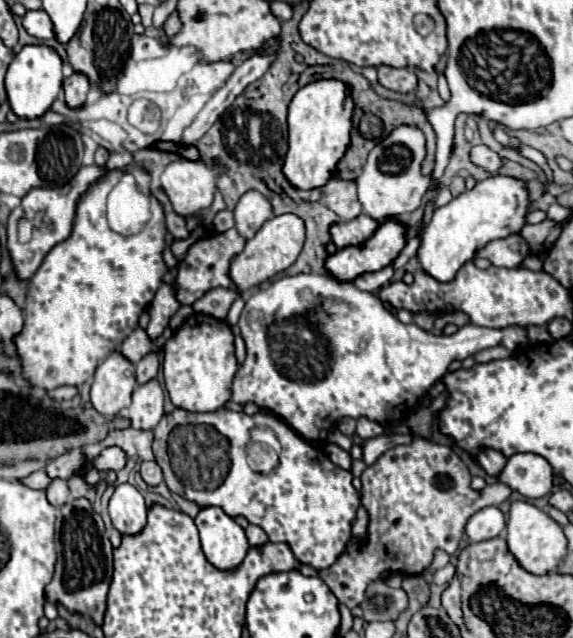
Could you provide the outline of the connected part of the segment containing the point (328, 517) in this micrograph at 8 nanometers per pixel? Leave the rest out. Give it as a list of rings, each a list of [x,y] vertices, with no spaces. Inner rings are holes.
[[[175,408],[171,414],[165,414],[161,418],[153,434],[155,434],[153,440],[155,462],[161,466],[165,484],[173,494],[183,496],[201,508],[219,506],[231,518],[245,516],[249,524],[255,524],[265,530],[269,542],[287,544],[301,564],[311,564],[317,570],[329,568],[345,552],[347,542],[351,538],[351,520],[355,520],[355,512],[361,504],[351,484],[353,474],[333,464],[325,454],[325,450],[309,444],[281,418],[275,418],[273,414],[267,412],[257,412],[253,416],[247,416],[245,412],[233,412],[227,408],[219,408],[215,412],[205,412],[205,414],[193,414]],[[259,426],[271,428],[279,436],[285,456],[285,466],[279,466],[273,474],[267,476],[249,470],[245,460],[245,444],[249,440],[249,430]]]

